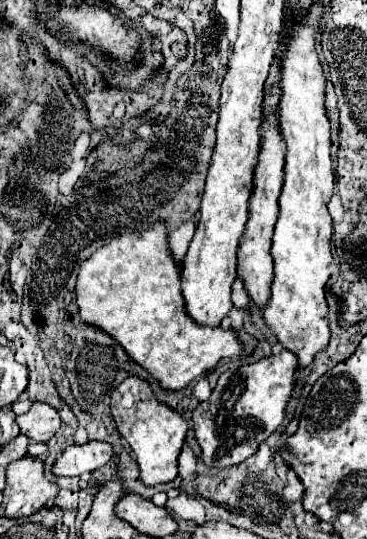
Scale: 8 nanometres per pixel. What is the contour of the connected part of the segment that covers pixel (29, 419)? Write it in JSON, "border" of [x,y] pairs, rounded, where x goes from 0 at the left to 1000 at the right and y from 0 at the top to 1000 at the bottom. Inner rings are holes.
{"border":[[[93,748],[76,766],[44,777],[54,803],[76,807],[87,822],[125,822],[163,792],[163,774],[131,748]]]}

